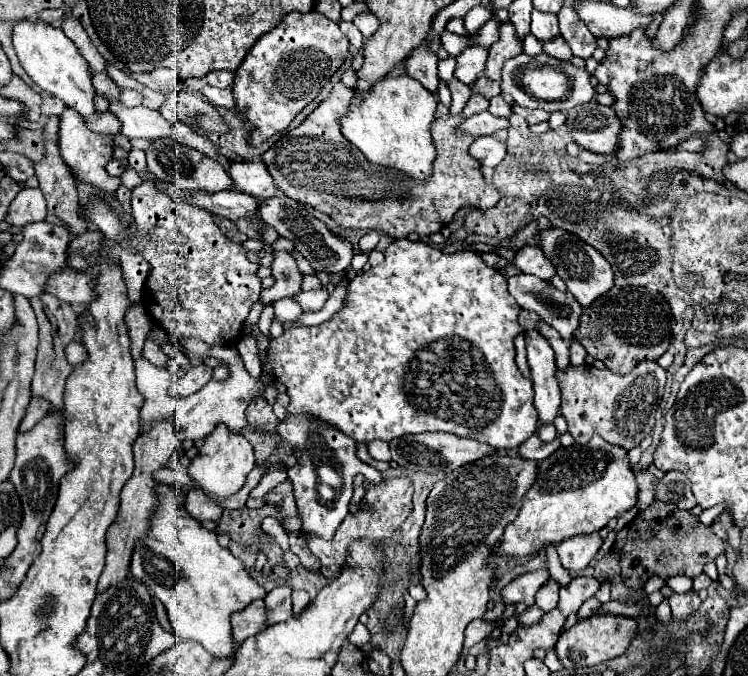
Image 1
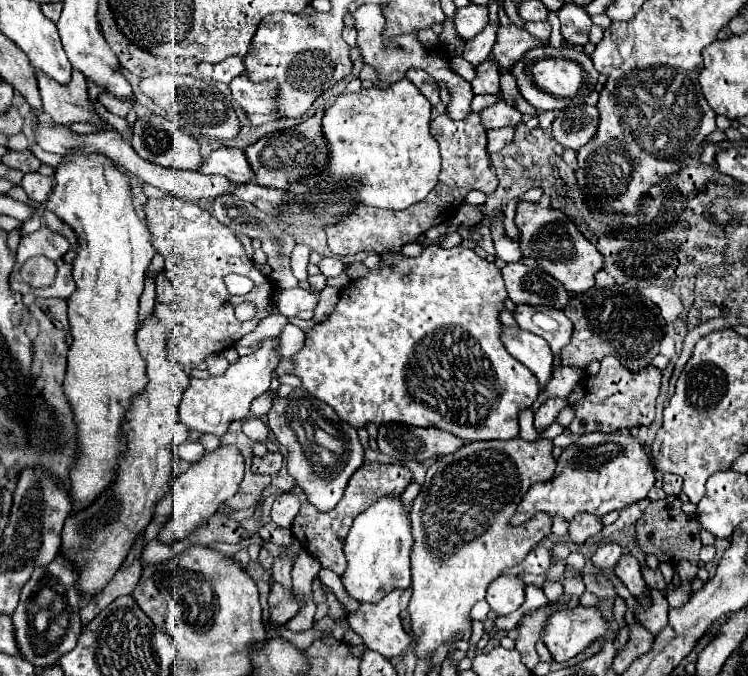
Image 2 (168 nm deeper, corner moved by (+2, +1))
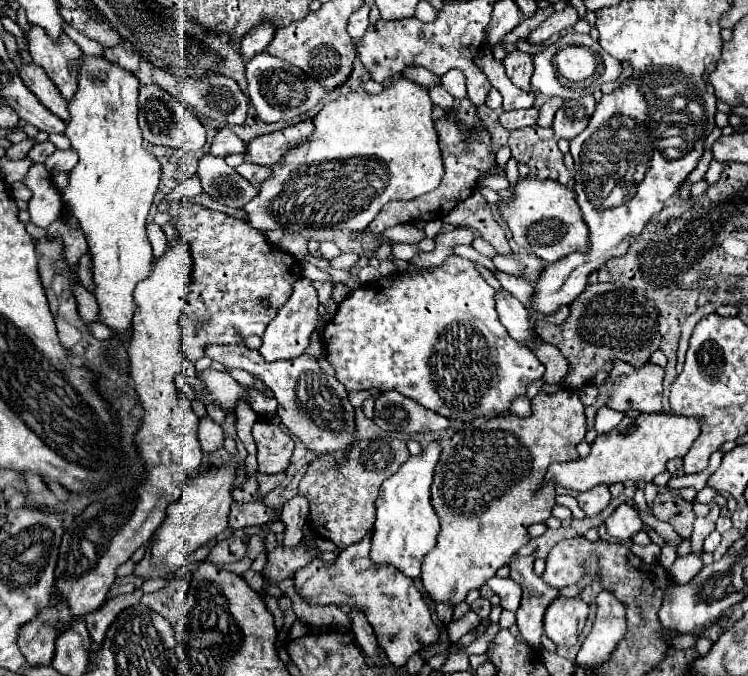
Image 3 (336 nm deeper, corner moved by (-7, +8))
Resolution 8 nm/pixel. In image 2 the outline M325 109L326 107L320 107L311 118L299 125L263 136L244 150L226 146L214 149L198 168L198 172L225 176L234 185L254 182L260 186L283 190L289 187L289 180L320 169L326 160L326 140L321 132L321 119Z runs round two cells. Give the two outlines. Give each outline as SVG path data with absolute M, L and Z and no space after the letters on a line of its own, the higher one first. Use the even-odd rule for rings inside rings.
M320 107L311 118L307 118L293 128L263 136L255 144L244 148L245 158L253 170L254 183L276 190L289 187L289 180L308 175L320 167L326 160L326 145L321 132L321 119L326 107Z
M222 146L214 149L198 168L198 172L225 176L234 185L254 181L253 170L245 158L244 150L236 147Z

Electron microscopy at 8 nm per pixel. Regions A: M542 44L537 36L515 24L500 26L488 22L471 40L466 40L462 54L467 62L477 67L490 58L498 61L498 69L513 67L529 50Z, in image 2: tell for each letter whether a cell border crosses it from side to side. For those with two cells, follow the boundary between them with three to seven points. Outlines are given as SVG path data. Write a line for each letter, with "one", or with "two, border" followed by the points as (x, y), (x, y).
A: two, border (500, 26), (489, 54), (491, 57)

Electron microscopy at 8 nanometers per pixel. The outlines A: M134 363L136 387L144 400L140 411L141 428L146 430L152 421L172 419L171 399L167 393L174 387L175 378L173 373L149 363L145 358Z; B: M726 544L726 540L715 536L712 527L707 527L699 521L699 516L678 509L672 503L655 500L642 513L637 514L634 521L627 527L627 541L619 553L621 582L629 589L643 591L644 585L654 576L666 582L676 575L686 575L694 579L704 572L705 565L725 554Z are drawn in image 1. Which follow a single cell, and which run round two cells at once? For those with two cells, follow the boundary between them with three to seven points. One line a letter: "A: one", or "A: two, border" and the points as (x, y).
A: one
B: one

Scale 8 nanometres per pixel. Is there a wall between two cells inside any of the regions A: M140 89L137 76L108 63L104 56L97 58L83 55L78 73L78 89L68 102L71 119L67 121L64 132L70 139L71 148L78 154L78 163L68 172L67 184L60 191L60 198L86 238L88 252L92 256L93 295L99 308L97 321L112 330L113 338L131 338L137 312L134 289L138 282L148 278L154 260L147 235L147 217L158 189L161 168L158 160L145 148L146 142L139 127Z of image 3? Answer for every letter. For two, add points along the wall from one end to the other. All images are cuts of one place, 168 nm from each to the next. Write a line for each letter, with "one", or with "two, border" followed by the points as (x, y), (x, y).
A: one

